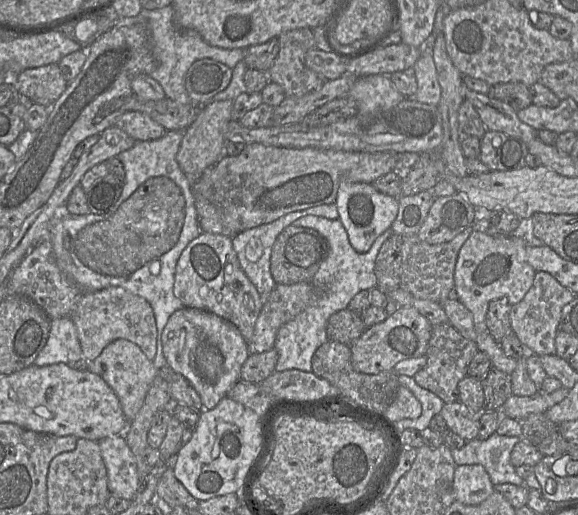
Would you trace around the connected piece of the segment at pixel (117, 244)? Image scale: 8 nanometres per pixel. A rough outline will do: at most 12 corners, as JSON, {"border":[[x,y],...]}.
{"border":[[184,131],[136,141],[103,214],[46,235],[81,290],[146,299],[161,334],[184,307],[177,261],[202,233],[176,155]]}

